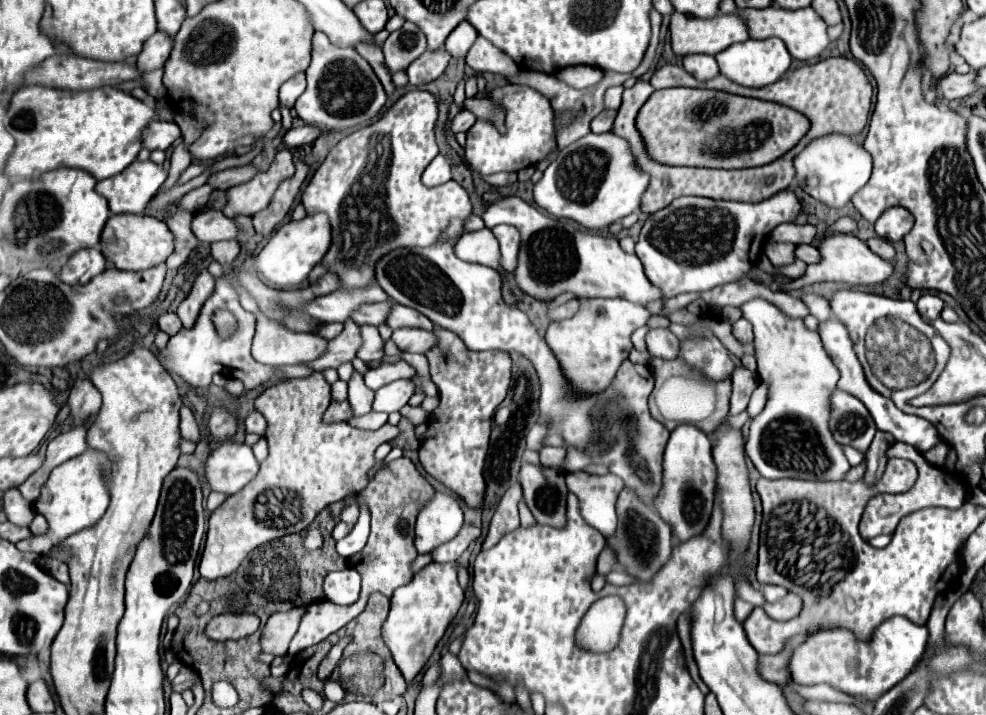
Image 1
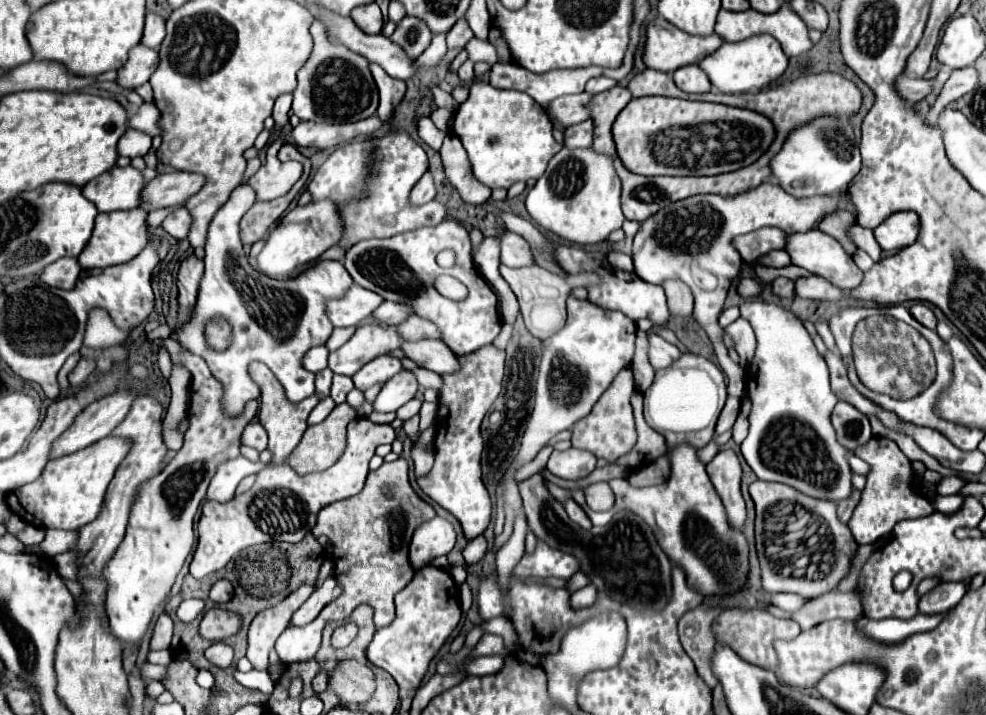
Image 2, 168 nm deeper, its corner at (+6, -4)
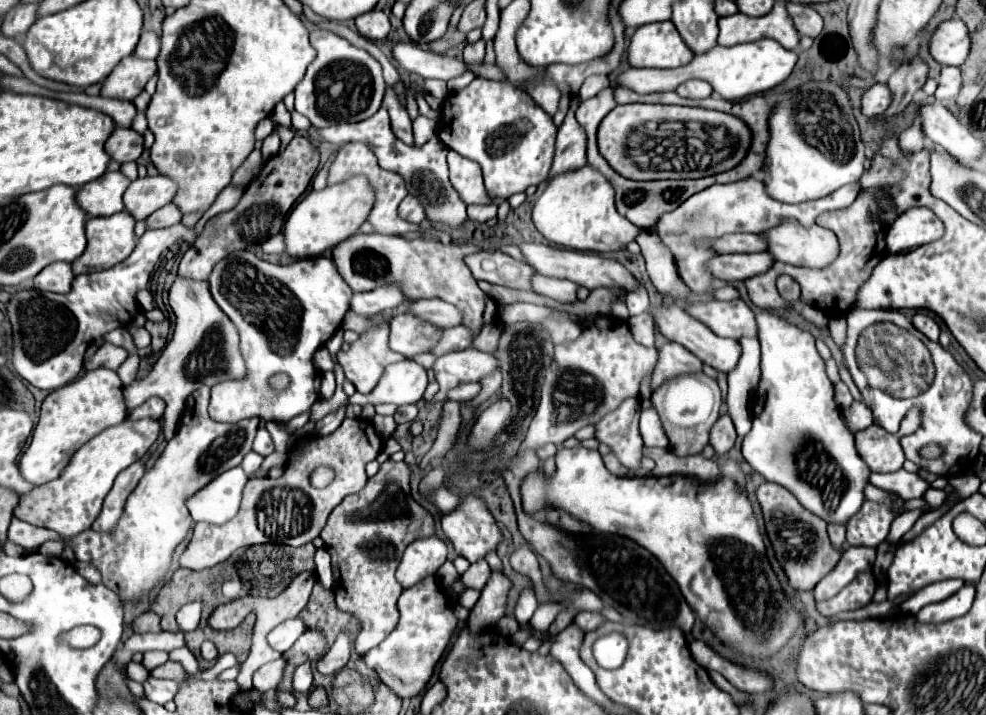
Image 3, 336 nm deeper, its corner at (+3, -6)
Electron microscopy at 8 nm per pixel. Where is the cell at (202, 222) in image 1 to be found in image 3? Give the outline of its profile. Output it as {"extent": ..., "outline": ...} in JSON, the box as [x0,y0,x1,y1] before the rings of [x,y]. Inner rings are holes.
{"extent":[145,204,181,230],"outline":[[[167,204],[167,206],[163,206],[161,210],[155,210],[155,212],[145,220],[147,230],[153,230],[153,228],[169,228],[169,226],[173,226],[173,224],[177,224],[177,222],[181,222],[181,212],[179,212],[177,206],[173,206],[173,204]]]}

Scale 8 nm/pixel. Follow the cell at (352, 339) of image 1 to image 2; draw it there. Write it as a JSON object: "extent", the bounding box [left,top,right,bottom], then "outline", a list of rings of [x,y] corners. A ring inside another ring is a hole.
{"extent":[328,324,402,376],"outline":[[[364,324],[356,328],[354,336],[342,348],[330,352],[328,368],[334,374],[354,376],[364,364],[384,352],[400,348],[400,344],[402,338],[398,336],[398,332],[394,332],[394,326],[388,326],[384,330],[378,324]]]}

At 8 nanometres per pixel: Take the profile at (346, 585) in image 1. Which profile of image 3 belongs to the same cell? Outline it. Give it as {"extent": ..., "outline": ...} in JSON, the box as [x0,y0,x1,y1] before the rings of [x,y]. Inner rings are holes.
{"extent":[267,618,305,652],"outline":[[[291,618],[291,620],[285,620],[281,622],[279,626],[275,626],[269,636],[267,636],[267,642],[273,650],[277,652],[287,652],[295,640],[305,632],[305,624],[299,620],[299,618]]]}

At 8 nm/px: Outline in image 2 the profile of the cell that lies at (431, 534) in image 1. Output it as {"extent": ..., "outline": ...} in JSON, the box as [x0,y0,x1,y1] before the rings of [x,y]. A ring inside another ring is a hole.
{"extent":[410,516,456,570],"outline":[[[436,516],[434,520],[420,524],[410,542],[412,568],[418,570],[430,564],[430,560],[434,560],[436,556],[448,554],[454,548],[454,542],[456,542],[456,532],[446,518]]]}

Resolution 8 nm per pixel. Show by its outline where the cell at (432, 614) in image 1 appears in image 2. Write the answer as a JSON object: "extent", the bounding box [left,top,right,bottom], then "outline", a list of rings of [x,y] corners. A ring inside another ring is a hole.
{"extent":[368,566,460,690],"outline":[[[434,566],[416,570],[416,576],[406,588],[396,594],[396,618],[392,624],[378,628],[374,640],[368,646],[368,660],[374,666],[384,668],[400,686],[400,690],[416,690],[428,670],[430,660],[446,642],[450,632],[460,622],[460,598],[458,586],[452,576]]]}

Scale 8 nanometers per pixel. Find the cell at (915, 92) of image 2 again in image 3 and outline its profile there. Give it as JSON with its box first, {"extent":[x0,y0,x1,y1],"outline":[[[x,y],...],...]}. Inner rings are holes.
{"extent":[861,84,891,118],"outline":[[[873,84],[863,96],[861,96],[861,114],[871,118],[875,114],[883,114],[891,102],[891,92],[885,84]]]}

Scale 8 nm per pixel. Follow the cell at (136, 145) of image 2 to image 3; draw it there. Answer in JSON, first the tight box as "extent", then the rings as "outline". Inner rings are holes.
{"extent":[105,128,143,164],"outline":[[[115,128],[105,142],[105,152],[119,164],[137,160],[143,152],[143,136],[131,128]]]}

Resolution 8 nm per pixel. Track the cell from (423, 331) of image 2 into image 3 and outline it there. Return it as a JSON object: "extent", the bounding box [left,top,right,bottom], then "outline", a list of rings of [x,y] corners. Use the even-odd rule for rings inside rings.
{"extent":[433,326,473,356],"outline":[[[455,326],[455,328],[443,330],[443,338],[433,348],[433,354],[441,356],[441,354],[449,354],[449,352],[471,348],[471,346],[473,346],[473,334],[471,334],[471,330],[465,328],[465,326]]]}

